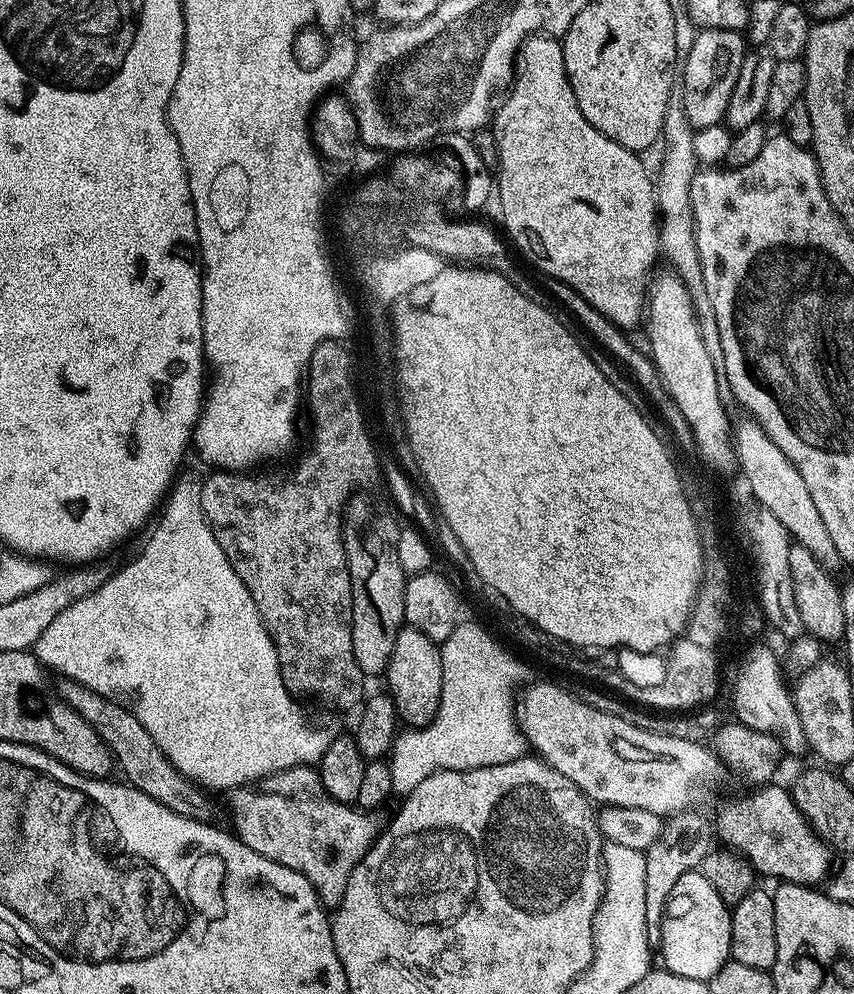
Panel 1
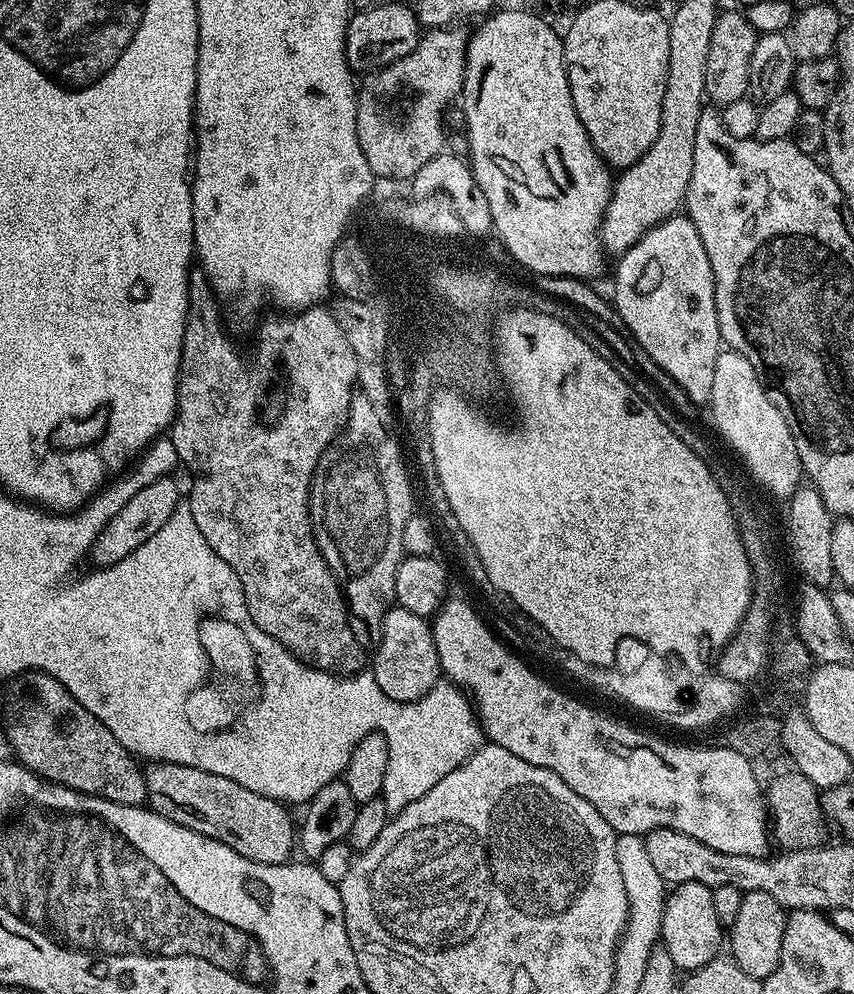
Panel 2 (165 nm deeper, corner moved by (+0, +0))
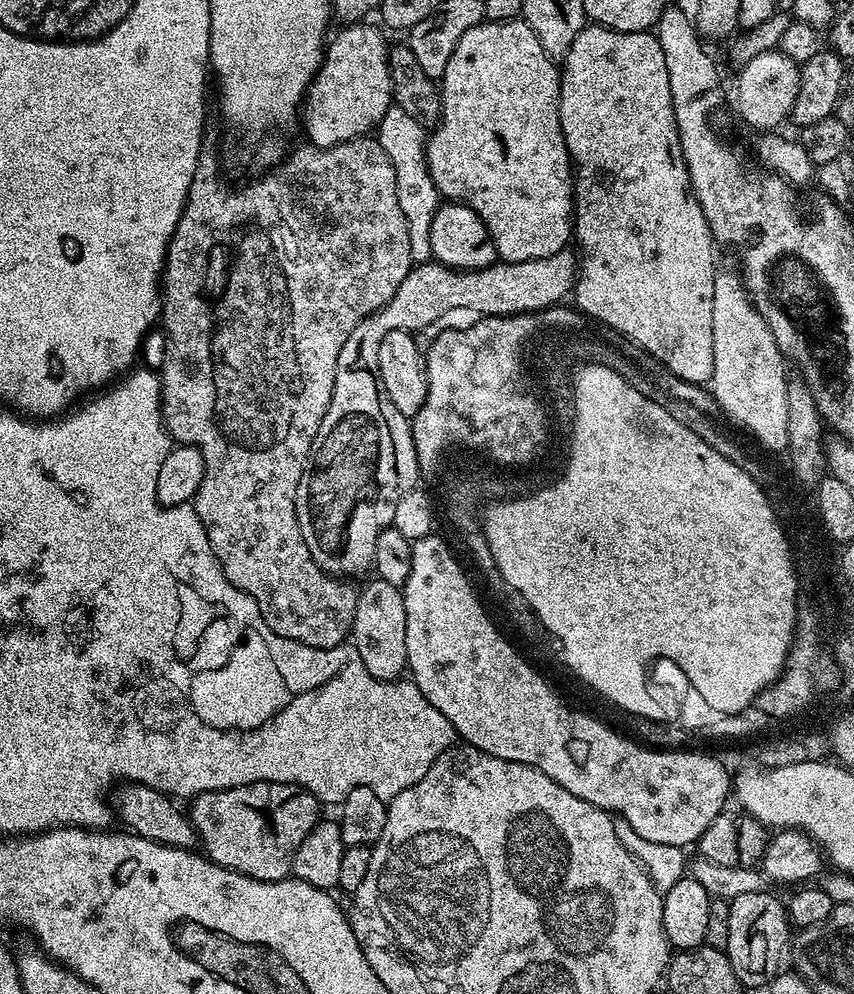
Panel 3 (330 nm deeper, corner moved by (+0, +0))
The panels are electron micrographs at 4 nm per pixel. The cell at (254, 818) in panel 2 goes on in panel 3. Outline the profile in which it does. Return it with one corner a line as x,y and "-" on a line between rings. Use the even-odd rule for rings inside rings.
258,782
249,784
247,788
227,788
203,792
191,797
192,812
190,819
196,828
196,835
202,845
203,855
229,868
249,876
255,880
287,880
289,879
292,862
296,859
302,842
321,823
322,805
310,790
300,788
296,784
279,784
278,782

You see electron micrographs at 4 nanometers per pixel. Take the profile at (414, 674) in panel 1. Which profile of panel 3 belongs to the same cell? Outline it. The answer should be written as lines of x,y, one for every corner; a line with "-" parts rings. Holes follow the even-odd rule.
379,578
363,589
359,589
354,610
354,622
350,633
350,643
362,654
366,670
375,680
391,682
405,675
408,659
406,658
406,606
404,594
400,588
390,586
390,582

